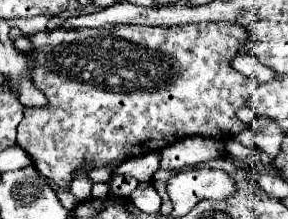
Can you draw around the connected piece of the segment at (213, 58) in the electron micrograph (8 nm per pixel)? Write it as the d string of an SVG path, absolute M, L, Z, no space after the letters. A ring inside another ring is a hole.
M192 23L192 25L178 25L178 27L148 27L148 25L106 25L100 29L78 29L78 31L42 31L30 37L34 43L34 49L30 51L30 59L34 61L34 83L36 87L48 97L50 107L46 109L24 109L24 119L18 125L18 145L34 159L34 167L38 173L42 173L46 179L50 179L56 187L66 189L72 181L72 171L84 163L92 163L94 167L110 165L110 163L122 163L128 157L140 157L146 153L152 153L156 149L166 147L168 143L174 143L178 139L184 139L188 135L202 135L202 137L214 137L214 139L226 139L236 133L240 133L246 125L236 117L236 109L240 109L246 99L256 89L256 81L234 71L228 63L230 59L246 45L248 31L242 25L236 23Z

